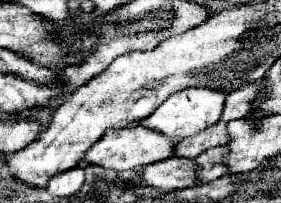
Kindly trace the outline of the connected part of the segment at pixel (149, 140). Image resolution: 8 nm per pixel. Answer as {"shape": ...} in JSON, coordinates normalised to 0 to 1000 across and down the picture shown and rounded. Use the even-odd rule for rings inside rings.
{"shape":[[[502,621],[480,631],[431,631],[431,640],[381,640],[367,660],[367,680],[352,680],[352,700],[338,700],[324,719],[324,739],[310,739],[302,788],[317,808],[345,808],[367,828],[395,828],[395,837],[473,837],[473,828],[502,828],[516,808],[559,798],[559,788],[587,788],[601,768],[616,768],[616,719],[630,700],[552,650],[552,640],[523,640]]]}

